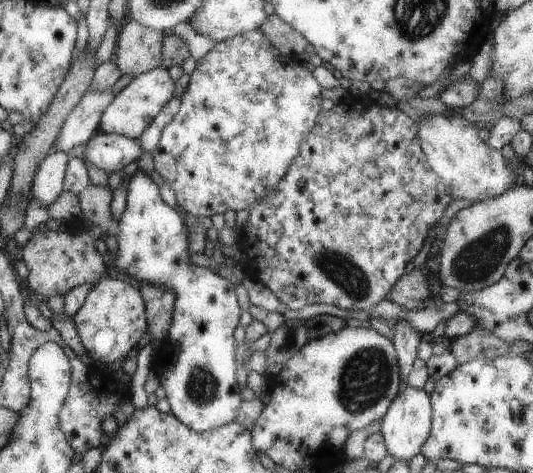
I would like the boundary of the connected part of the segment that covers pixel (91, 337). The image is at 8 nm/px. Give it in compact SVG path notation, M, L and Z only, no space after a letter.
M105 276L93 287L72 318L88 356L102 366L124 360L145 334L145 305L139 290L127 282Z

